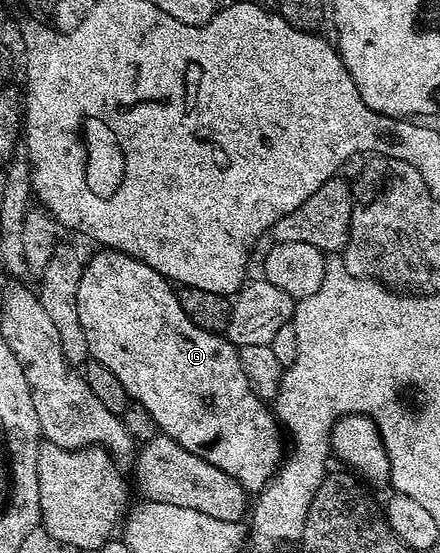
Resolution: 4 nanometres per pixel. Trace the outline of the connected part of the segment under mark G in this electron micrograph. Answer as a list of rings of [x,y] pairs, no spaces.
[[[102,248],[97,252],[99,254],[85,259],[80,276],[80,288],[76,292],[76,312],[80,312],[80,328],[84,328],[84,340],[88,340],[89,357],[93,361],[104,364],[104,368],[111,370],[120,380],[120,384],[124,384],[131,399],[137,405],[144,407],[148,416],[152,416],[152,420],[156,420],[159,431],[167,434],[172,440],[176,440],[176,444],[180,444],[180,448],[188,448],[188,452],[192,452],[192,456],[200,456],[200,460],[208,460],[208,464],[216,464],[216,468],[220,468],[220,472],[228,472],[228,476],[232,476],[232,480],[236,480],[247,492],[266,489],[266,485],[274,479],[279,466],[282,465],[284,434],[280,429],[278,419],[274,416],[273,409],[258,397],[258,393],[250,387],[248,376],[244,376],[244,368],[240,364],[238,355],[239,347],[232,345],[222,334],[213,334],[192,324],[192,320],[188,320],[184,308],[180,308],[177,289],[160,272],[148,268],[148,264],[119,250]]]

